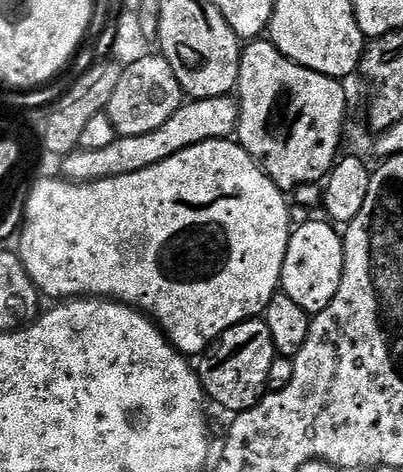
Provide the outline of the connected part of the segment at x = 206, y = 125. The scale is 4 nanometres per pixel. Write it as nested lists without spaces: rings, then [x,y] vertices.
[[[232,95],[207,98],[206,100],[190,99],[188,102],[182,103],[181,108],[175,110],[175,114],[171,114],[171,118],[167,118],[167,122],[163,122],[163,126],[159,126],[159,130],[151,130],[151,134],[118,136],[115,142],[111,142],[111,146],[100,148],[100,150],[83,150],[82,148],[77,148],[73,152],[68,152],[60,161],[61,168],[65,171],[62,172],[64,179],[84,182],[87,180],[115,178],[123,174],[135,174],[135,170],[147,170],[147,166],[155,166],[159,162],[163,162],[167,158],[174,156],[179,150],[190,148],[199,142],[224,140],[232,137],[237,130],[238,111],[238,101]]]

